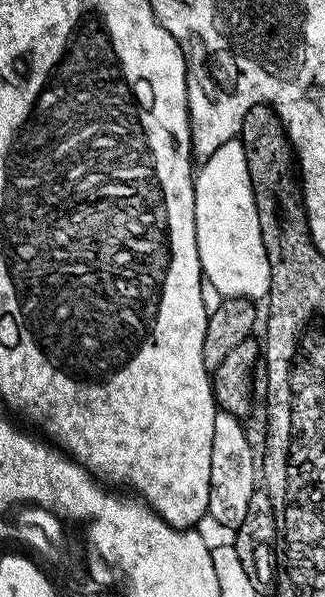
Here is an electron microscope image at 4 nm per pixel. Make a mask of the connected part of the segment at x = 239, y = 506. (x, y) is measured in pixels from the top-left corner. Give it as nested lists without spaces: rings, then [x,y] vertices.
[[[217,410],[214,417],[214,441],[210,445],[210,501],[208,514],[222,525],[237,528],[246,521],[250,497],[258,490],[258,455],[252,452],[241,416]]]

